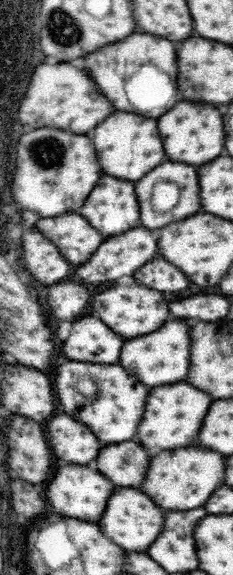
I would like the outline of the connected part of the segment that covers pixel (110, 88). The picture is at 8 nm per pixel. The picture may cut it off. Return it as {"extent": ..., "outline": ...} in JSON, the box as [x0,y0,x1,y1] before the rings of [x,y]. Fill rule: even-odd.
{"extent":[82,34,176,115],"outline":[[[132,34],[122,42],[112,42],[108,46],[102,46],[98,52],[92,52],[84,58],[84,66],[82,70],[88,72],[88,77],[94,81],[100,93],[110,101],[110,105],[114,111],[122,111],[125,113],[136,113],[140,115],[140,110],[134,108],[134,104],[128,98],[128,90],[126,86],[130,82],[134,82],[133,74],[136,74],[142,66],[152,64],[158,70],[168,74],[172,84],[176,86],[176,44],[168,42],[164,38],[156,38],[150,34]]]}

